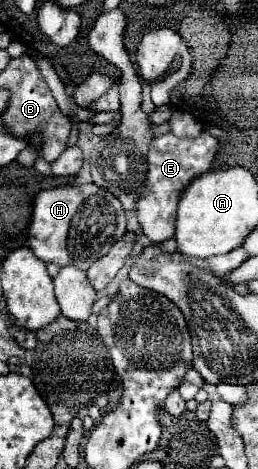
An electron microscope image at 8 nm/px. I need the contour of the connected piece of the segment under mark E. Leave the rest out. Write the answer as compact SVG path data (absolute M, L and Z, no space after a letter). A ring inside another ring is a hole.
M205 132L199 134L193 140L181 140L181 138L175 138L173 134L163 134L163 136L151 140L149 158L147 158L147 166L149 166L147 182L145 182L143 194L141 194L139 202L137 202L137 218L141 222L143 234L151 242L157 244L157 242L173 238L179 192L183 190L183 186L191 178L195 178L197 174L211 168L217 148L219 148L217 138L213 138L213 136L205 134Z

